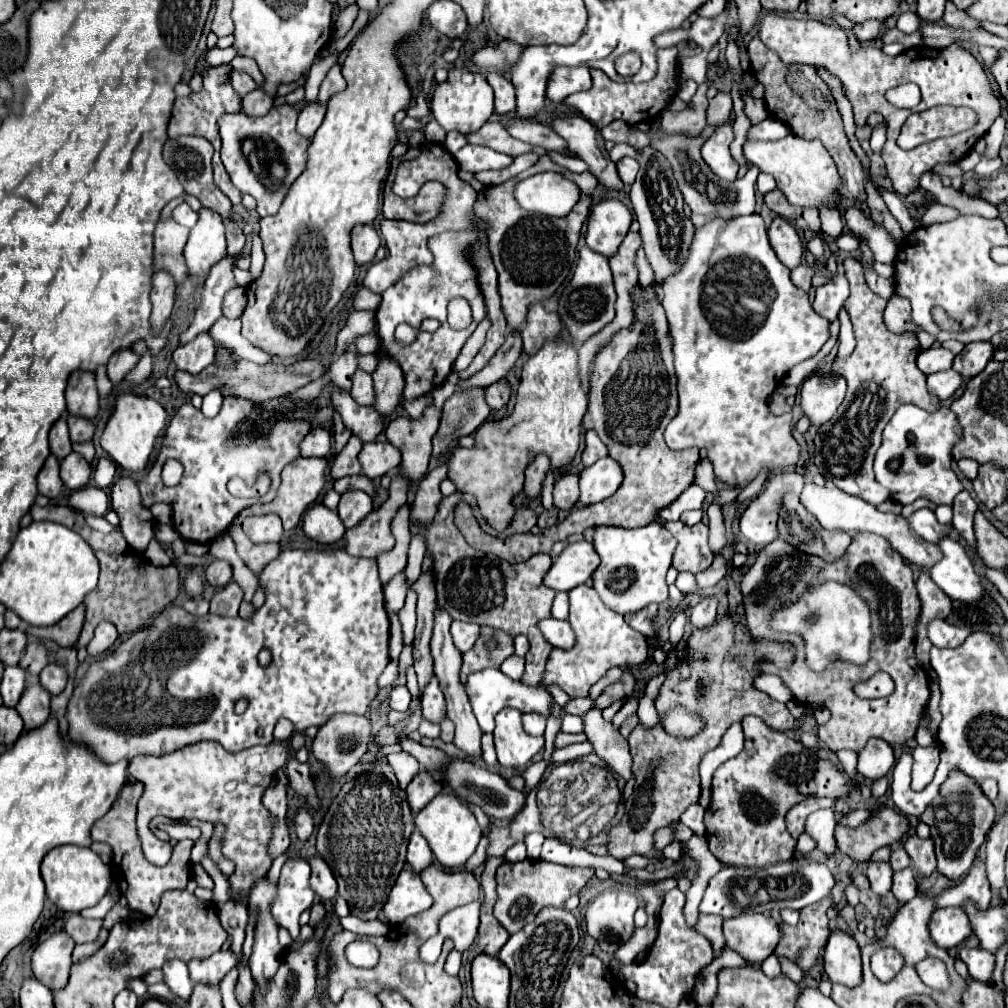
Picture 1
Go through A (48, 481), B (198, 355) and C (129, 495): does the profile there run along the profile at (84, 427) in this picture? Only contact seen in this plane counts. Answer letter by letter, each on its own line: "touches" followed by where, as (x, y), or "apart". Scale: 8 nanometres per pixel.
A: apart
B: apart
C: apart

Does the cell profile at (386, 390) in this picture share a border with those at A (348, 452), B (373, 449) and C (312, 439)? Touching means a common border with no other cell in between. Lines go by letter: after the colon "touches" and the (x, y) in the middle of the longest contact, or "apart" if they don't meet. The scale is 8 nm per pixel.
A: apart
B: apart
C: apart

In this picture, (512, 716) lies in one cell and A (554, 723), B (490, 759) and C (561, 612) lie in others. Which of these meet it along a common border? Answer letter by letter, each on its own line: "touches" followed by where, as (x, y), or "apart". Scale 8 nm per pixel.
A: touches (543, 746)
B: touches (495, 748)
C: apart

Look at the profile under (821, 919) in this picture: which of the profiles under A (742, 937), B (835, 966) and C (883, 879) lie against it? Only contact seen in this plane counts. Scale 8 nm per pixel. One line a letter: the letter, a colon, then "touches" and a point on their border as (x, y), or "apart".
A: touches (781, 937)
B: touches (825, 945)
C: apart

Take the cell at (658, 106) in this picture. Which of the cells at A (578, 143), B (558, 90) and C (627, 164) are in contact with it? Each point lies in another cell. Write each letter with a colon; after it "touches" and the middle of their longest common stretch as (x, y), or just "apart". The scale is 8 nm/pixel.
A: touches (588, 119)
B: touches (581, 90)
C: apart

